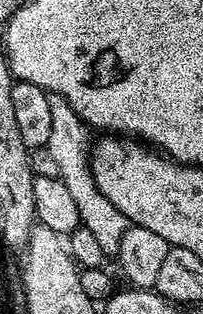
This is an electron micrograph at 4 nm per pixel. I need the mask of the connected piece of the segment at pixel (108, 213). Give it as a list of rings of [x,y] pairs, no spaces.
[[[52,95],[49,102],[49,111],[51,111],[54,121],[49,129],[47,145],[51,147],[54,153],[60,153],[57,160],[60,170],[58,178],[61,182],[65,182],[66,188],[69,189],[69,195],[73,197],[73,203],[77,205],[79,223],[89,230],[89,234],[93,234],[93,238],[97,238],[97,246],[101,246],[104,254],[118,253],[121,238],[127,233],[129,222],[125,218],[125,214],[121,214],[121,210],[117,210],[117,206],[113,206],[113,202],[109,202],[109,198],[105,198],[105,194],[101,194],[101,190],[97,190],[97,182],[91,173],[92,139],[85,138],[81,144],[69,144],[65,149],[61,148],[61,142],[59,141],[63,120],[65,120],[65,128],[71,136],[83,138],[86,134],[89,134],[89,129],[84,124],[83,119],[75,113],[73,106],[69,106],[69,102],[64,96]]]

